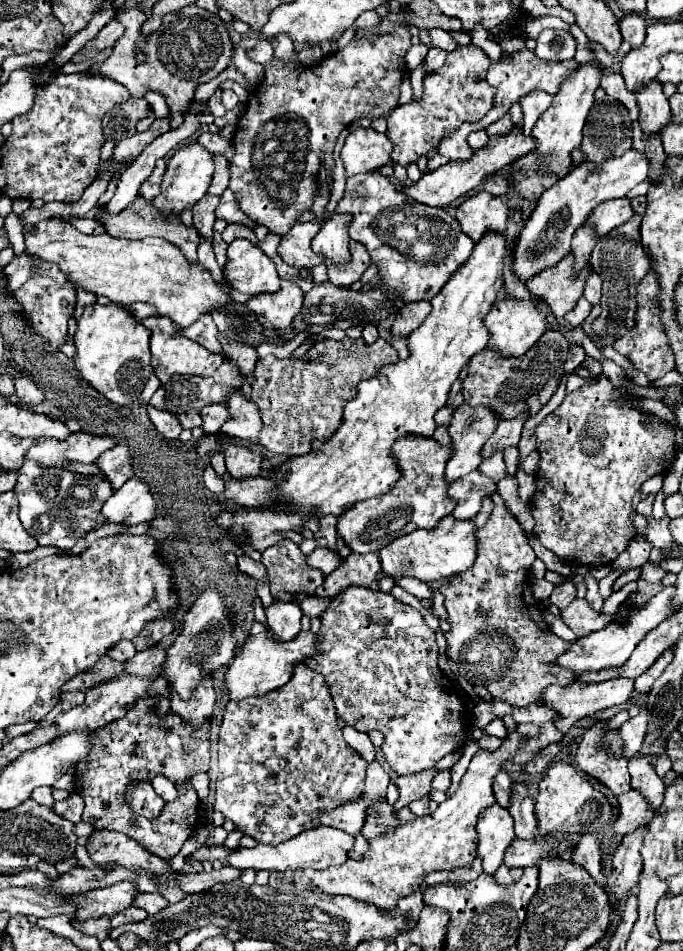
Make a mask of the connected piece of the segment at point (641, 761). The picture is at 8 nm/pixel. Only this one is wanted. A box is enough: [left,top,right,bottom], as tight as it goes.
[629,755,665,807]

